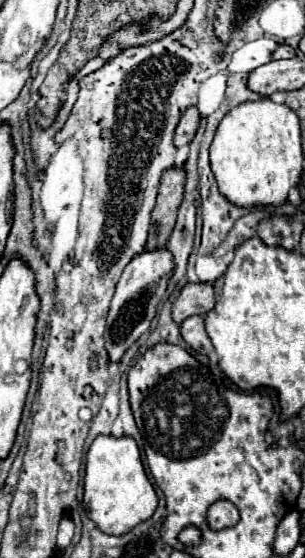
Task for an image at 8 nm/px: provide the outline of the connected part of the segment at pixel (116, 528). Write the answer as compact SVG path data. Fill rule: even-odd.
M96 436L86 454L83 505L88 518L106 534L126 534L136 524L148 520L156 510L158 498L144 472L140 450L130 436Z

